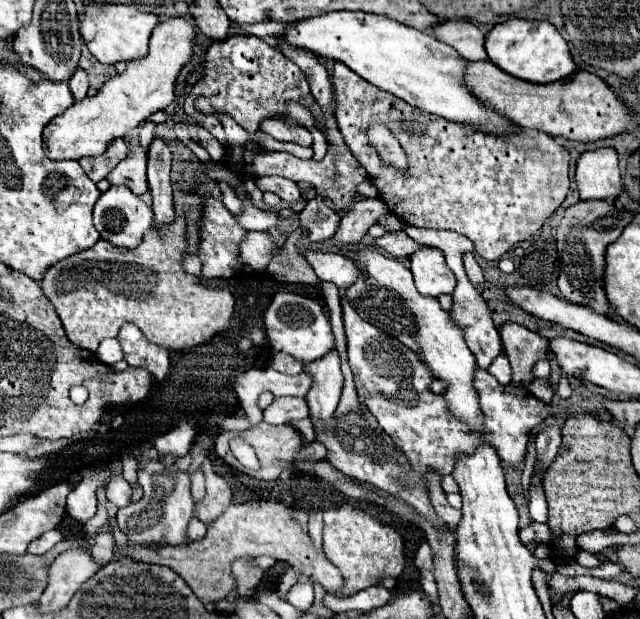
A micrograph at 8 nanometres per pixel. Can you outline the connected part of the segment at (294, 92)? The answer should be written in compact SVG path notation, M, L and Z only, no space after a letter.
M236 35L236 37L228 37L226 45L224 45L224 41L216 41L208 47L204 77L198 83L194 83L190 95L184 101L184 111L196 123L200 123L204 129L208 129L226 147L226 157L222 163L216 163L210 159L210 161L204 161L202 165L204 167L224 167L224 169L236 173L240 177L240 181L250 179L252 157L258 153L264 153L266 149L256 145L256 141L248 141L244 147L230 147L224 139L224 129L222 129L222 123L218 121L218 117L202 115L200 111L196 111L196 107L194 107L196 97L208 97L220 113L230 115L248 133L260 131L260 123L266 119L282 117L282 113L286 111L286 101L298 101L304 107L314 105L314 97L310 93L308 81L306 81L304 73L300 71L300 67L294 61L290 61L288 57L284 57L280 53L280 49L270 47L262 39Z

